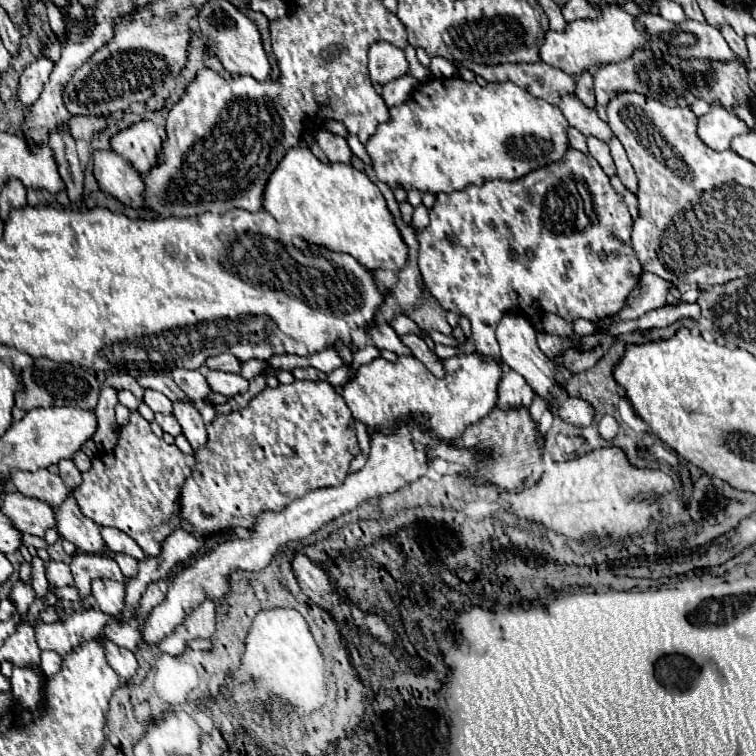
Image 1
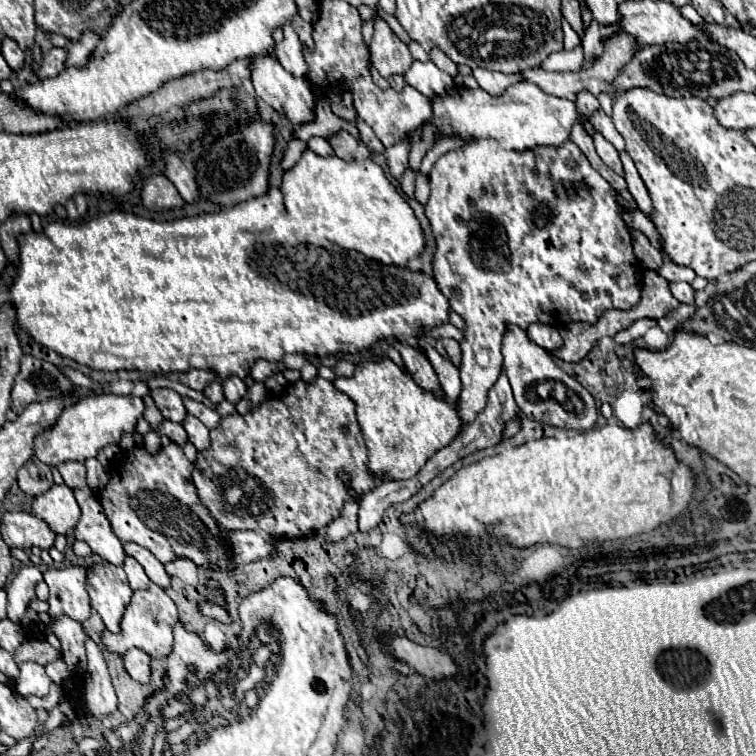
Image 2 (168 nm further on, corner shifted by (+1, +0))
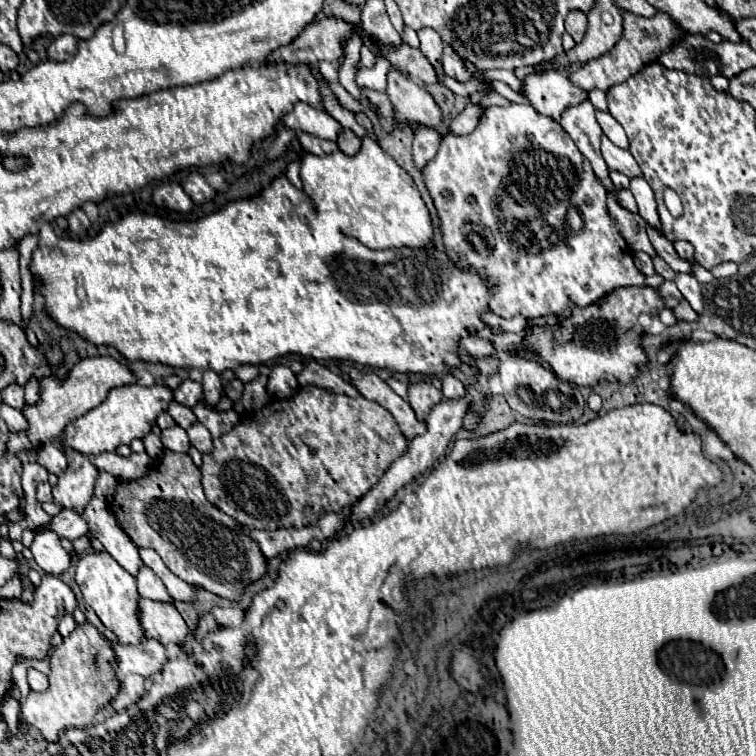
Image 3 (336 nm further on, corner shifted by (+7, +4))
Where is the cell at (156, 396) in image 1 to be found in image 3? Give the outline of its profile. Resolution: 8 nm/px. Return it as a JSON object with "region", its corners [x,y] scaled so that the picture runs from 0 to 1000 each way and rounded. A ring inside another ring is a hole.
{"region":[[[228,530],[228,538],[222,538],[222,546],[233,554],[233,560],[235,560],[241,567],[249,567],[251,562],[257,562],[257,560],[262,557],[254,541],[249,541],[249,538],[238,538],[238,536],[230,533],[230,530]]]}

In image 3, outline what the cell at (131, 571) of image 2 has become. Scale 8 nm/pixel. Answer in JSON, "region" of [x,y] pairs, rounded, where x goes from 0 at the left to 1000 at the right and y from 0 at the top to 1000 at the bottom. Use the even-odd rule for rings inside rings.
{"region":[[[198,750],[185,753],[185,758],[180,761],[180,771],[183,771],[183,782],[188,790],[196,790],[212,798],[228,798],[228,790],[222,787],[214,766]]]}

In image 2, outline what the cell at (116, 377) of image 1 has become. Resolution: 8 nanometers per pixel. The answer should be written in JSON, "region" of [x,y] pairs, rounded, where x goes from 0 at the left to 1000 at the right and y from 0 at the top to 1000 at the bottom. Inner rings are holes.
{"region":[[[193,522],[193,525],[188,525],[190,528],[190,533],[193,533],[193,557],[201,562],[201,565],[206,565],[217,552],[214,552],[214,546],[206,541],[206,536],[204,536],[204,530]]]}

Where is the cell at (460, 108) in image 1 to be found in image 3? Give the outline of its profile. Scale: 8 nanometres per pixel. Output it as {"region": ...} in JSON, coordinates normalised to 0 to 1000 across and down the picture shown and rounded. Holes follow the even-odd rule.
{"region":[[[725,94],[725,99],[698,99],[693,104],[693,126],[717,152],[741,157],[749,142],[778,131],[778,120],[754,107],[746,94]]]}

